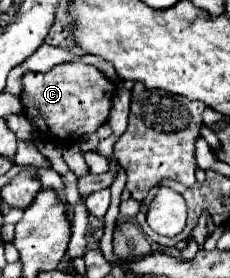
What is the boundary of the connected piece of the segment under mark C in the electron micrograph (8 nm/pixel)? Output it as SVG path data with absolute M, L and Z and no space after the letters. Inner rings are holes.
M63 63L47 73L25 73L21 101L25 115L37 131L53 133L59 143L77 141L95 133L113 109L113 95L117 87L97 67L85 63Z

